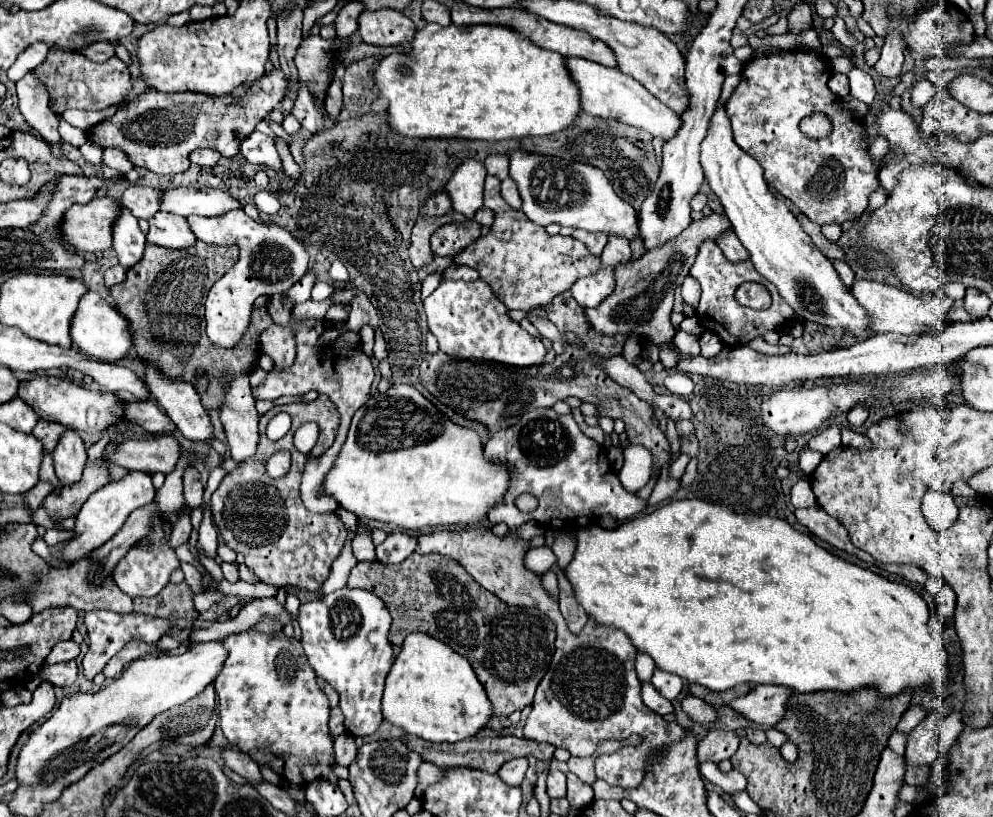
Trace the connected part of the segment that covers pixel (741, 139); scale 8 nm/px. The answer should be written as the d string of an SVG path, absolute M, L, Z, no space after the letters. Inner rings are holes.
M789 51L789 53L767 55L761 59L753 59L749 65L743 67L741 83L725 105L735 143L755 161L759 161L765 173L763 175L765 181L773 185L793 205L797 205L801 213L805 213L817 225L827 225L827 223L841 225L845 221L857 221L869 205L869 195L879 187L877 181L879 169L875 167L869 151L861 149L863 147L861 121L853 119L847 111L841 109L841 99L837 101L837 95L831 93L827 87L829 77L831 77L829 61L811 51ZM811 113L823 113L831 119L833 131L829 137L811 139L801 133L799 123L805 115Z

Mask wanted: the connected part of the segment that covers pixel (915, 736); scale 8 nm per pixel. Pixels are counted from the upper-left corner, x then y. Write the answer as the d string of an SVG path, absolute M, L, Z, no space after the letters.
M923 719L907 739L907 763L933 765L939 757L935 719Z

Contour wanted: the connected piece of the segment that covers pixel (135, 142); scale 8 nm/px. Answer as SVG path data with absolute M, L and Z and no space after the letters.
M279 69L267 71L259 81L253 83L243 83L237 89L233 89L229 95L203 95L203 93L191 93L191 91L181 91L181 93L161 93L161 91L147 91L137 95L133 101L119 105L117 113L97 125L93 125L87 131L87 139L103 149L107 147L117 147L121 149L137 167L145 167L157 175L167 175L167 173L183 173L189 169L191 161L189 155L195 149L215 149L223 157L235 157L239 153L239 145L243 139L247 139L259 121L263 121L279 103L281 97L285 97L285 77Z

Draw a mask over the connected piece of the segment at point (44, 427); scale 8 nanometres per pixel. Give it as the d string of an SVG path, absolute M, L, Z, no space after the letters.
M39 421L33 429L33 435L43 443L47 453L53 453L59 437L65 433L65 427L61 423L51 423L51 421Z

